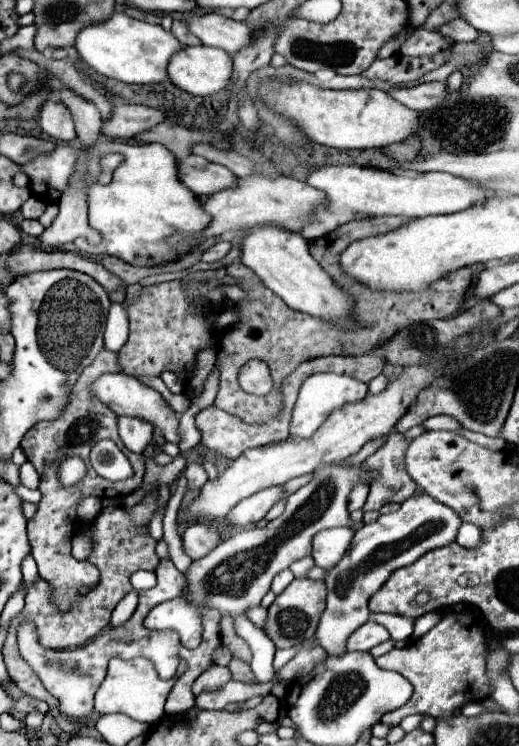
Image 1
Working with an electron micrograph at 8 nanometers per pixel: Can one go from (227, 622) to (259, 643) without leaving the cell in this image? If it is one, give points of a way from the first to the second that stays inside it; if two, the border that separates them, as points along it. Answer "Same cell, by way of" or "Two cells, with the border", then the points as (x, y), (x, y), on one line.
Two cells, with the border (233, 617), (236, 632), (242, 638), (244, 638), (244, 640), (246, 640), (248, 646), (250, 647), (251, 660), (249, 661), (249, 663)

